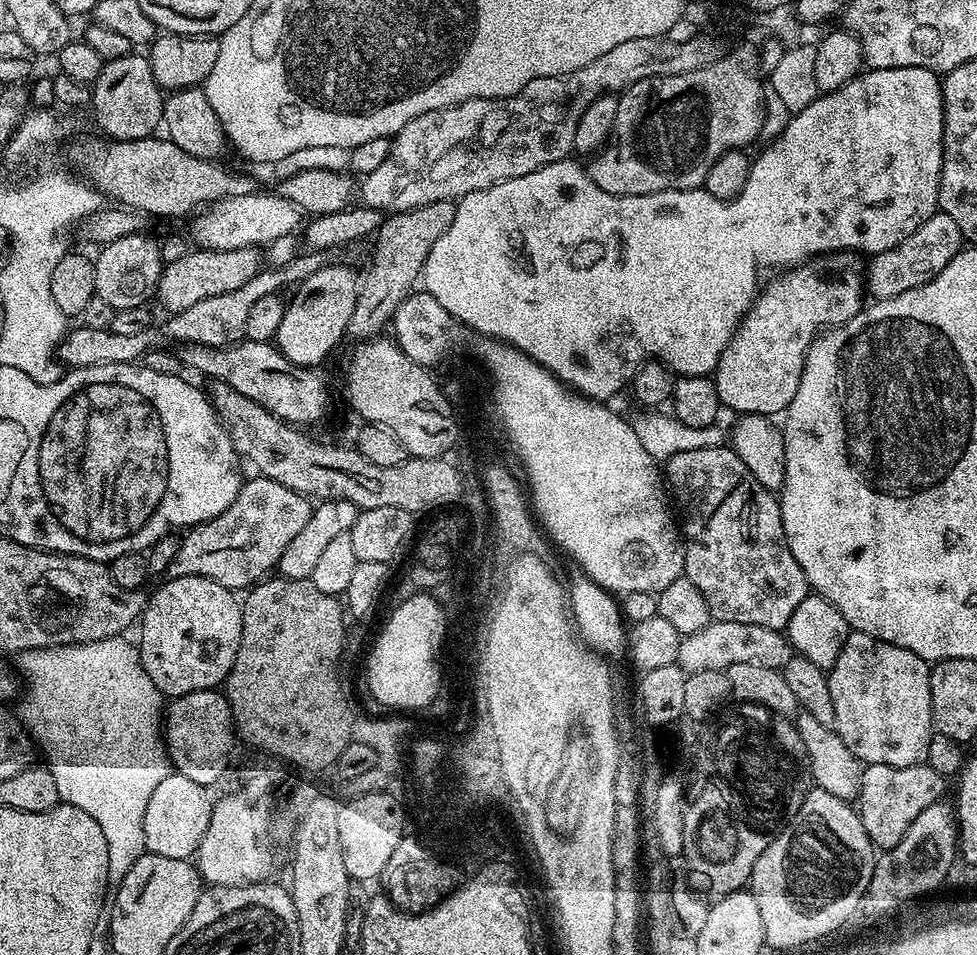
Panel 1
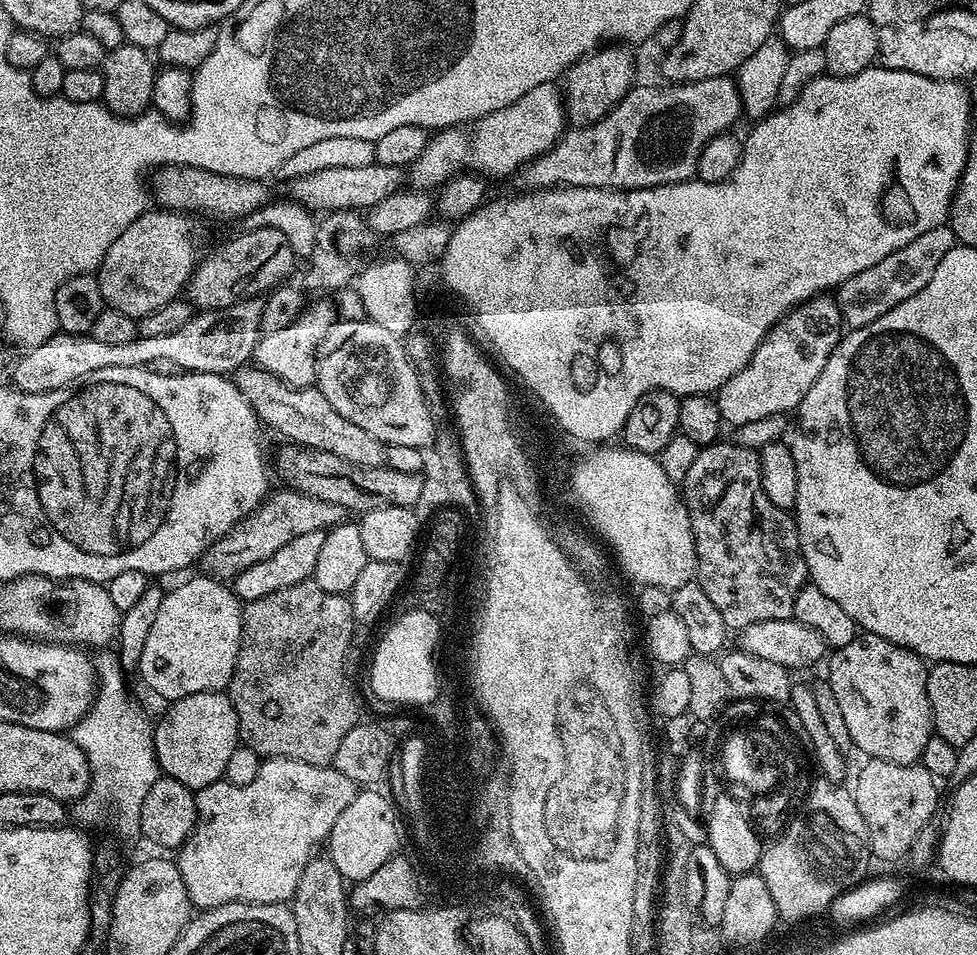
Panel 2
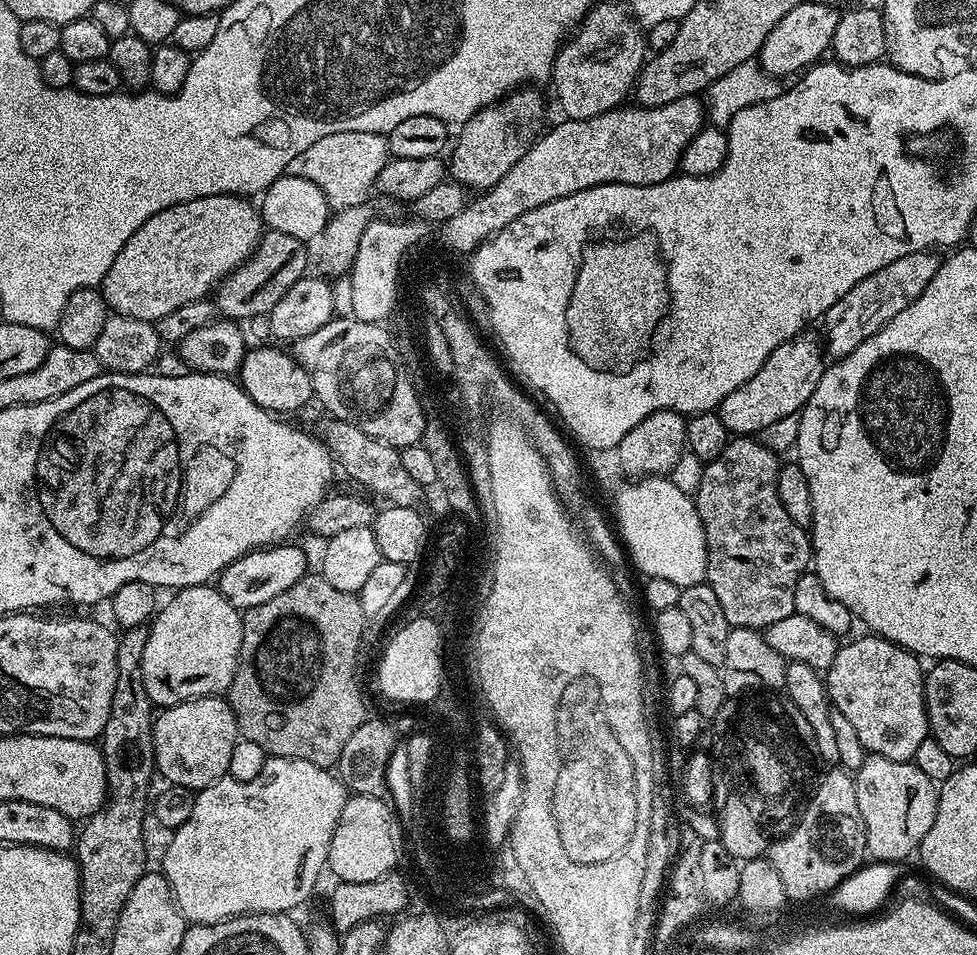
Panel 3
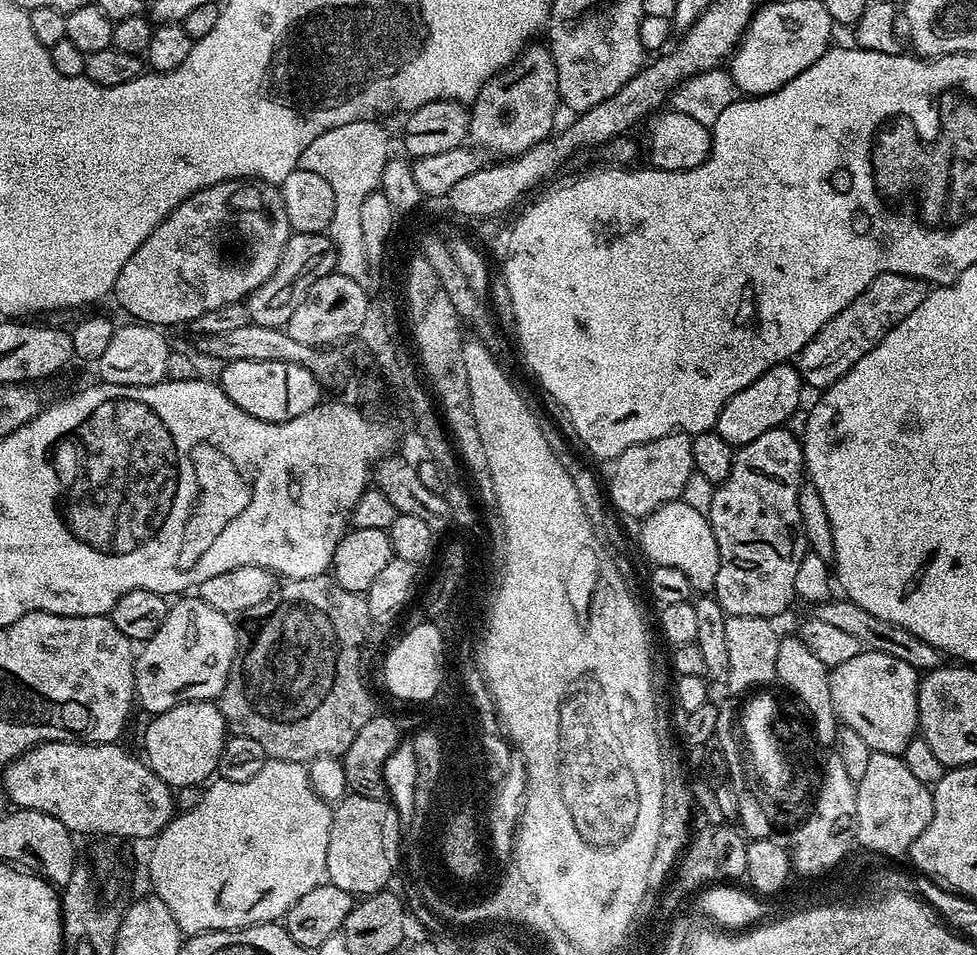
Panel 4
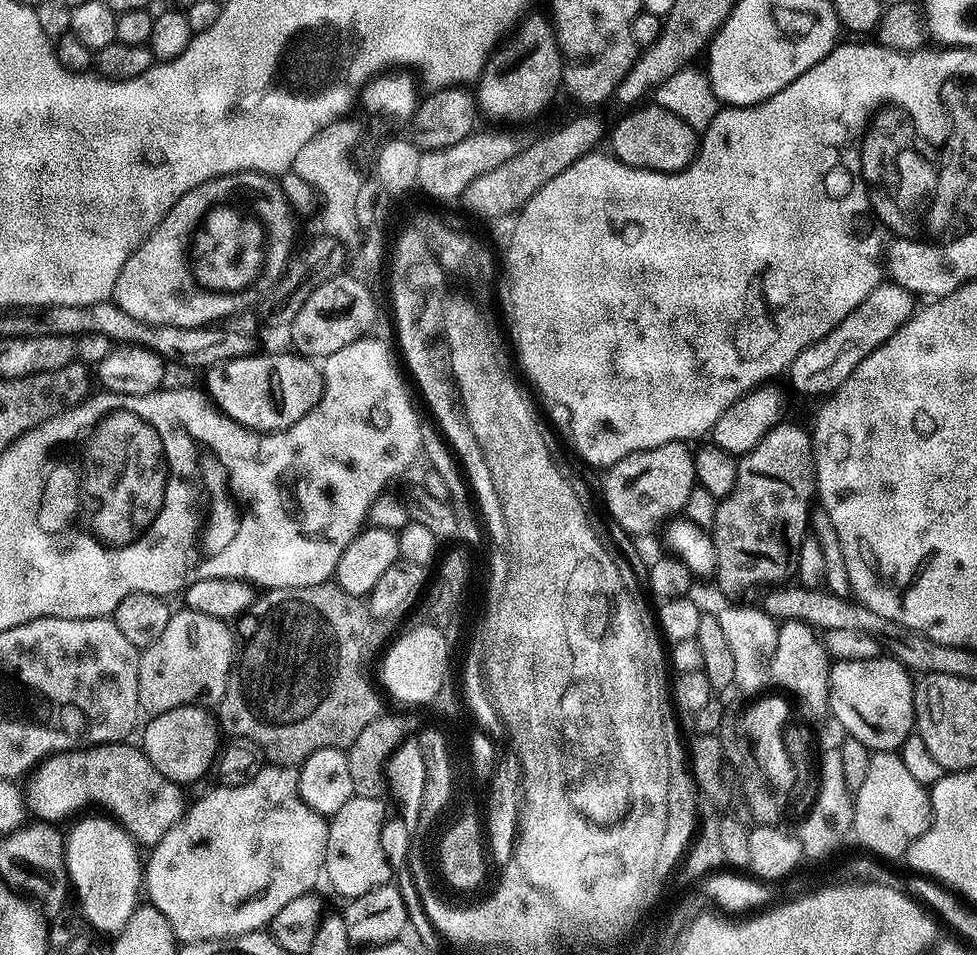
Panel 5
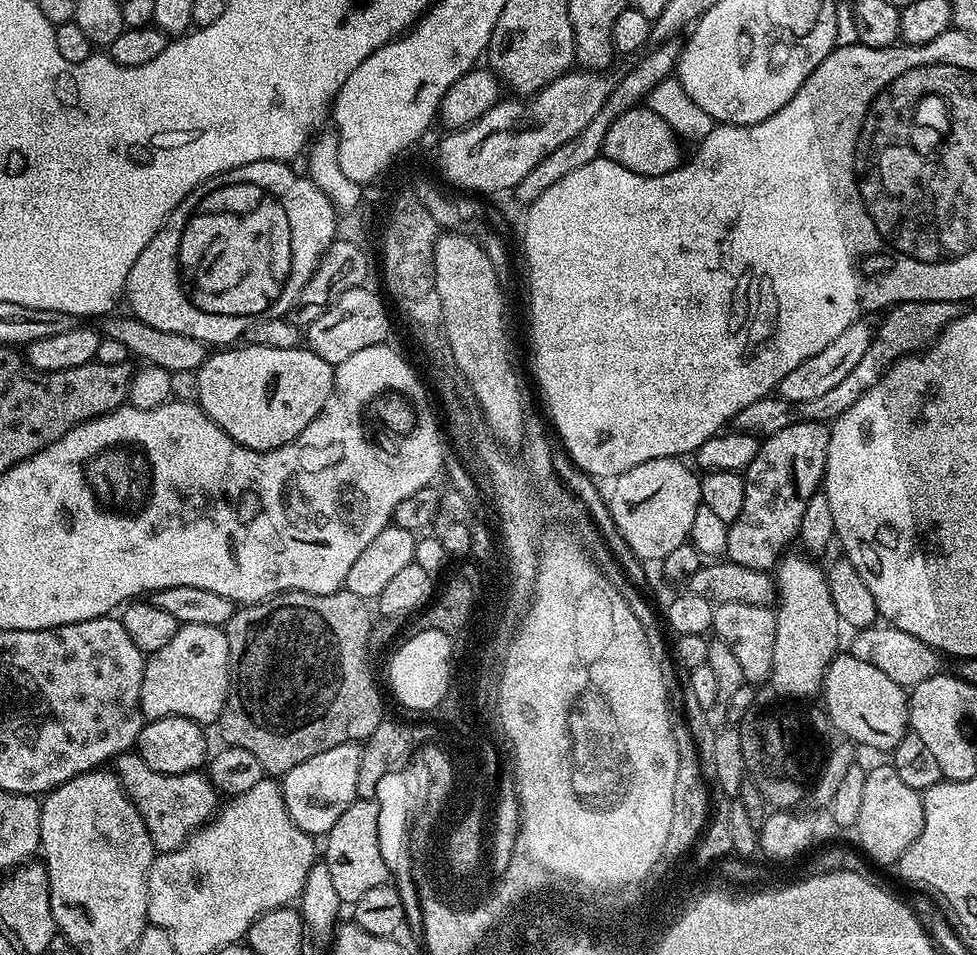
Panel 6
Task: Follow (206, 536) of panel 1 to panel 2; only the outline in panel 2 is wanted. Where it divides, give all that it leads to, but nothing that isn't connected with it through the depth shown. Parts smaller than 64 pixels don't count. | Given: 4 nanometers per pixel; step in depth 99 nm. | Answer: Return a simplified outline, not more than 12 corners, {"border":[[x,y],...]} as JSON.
{"border":[[273,491],[204,551],[234,578],[302,534],[345,523],[346,510]]}

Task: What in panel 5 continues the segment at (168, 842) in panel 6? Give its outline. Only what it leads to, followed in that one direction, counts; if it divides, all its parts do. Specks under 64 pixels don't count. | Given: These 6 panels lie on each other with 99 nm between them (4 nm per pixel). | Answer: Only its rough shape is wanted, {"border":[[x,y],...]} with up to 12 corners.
{"border":[[97,744],[48,757],[26,808],[60,822],[87,800],[158,843],[186,792],[143,747]]}

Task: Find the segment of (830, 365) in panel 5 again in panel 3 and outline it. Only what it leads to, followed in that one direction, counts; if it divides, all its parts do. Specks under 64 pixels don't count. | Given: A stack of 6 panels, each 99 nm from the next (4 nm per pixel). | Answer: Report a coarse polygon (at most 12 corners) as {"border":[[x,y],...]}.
{"border":[[906,254],[822,317],[840,360],[930,286],[942,260]]}

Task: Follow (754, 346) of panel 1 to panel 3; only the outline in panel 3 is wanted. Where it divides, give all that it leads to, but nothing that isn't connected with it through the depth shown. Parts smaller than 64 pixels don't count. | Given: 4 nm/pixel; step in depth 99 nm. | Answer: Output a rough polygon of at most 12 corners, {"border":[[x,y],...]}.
{"border":[[788,340],[721,402],[729,433],[758,434],[794,416],[825,361]]}

